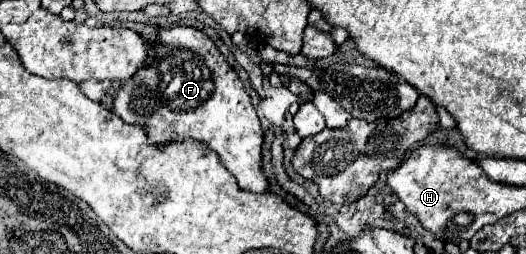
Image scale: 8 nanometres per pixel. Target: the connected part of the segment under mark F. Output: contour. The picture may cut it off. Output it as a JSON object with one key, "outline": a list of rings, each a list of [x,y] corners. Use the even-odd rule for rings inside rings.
{"outline":[[[176,25],[172,29],[158,29],[158,39],[148,47],[148,61],[144,63],[144,67],[140,67],[132,75],[132,79],[122,81],[120,87],[114,91],[114,113],[126,123],[144,127],[148,133],[148,141],[152,141],[154,145],[160,145],[172,139],[196,139],[208,145],[218,155],[220,163],[234,173],[238,185],[246,191],[264,193],[268,187],[268,181],[260,171],[262,127],[250,103],[250,97],[238,73],[228,65],[226,57],[218,51],[214,41],[196,27]],[[148,101],[160,101],[162,111],[152,111]]]}

